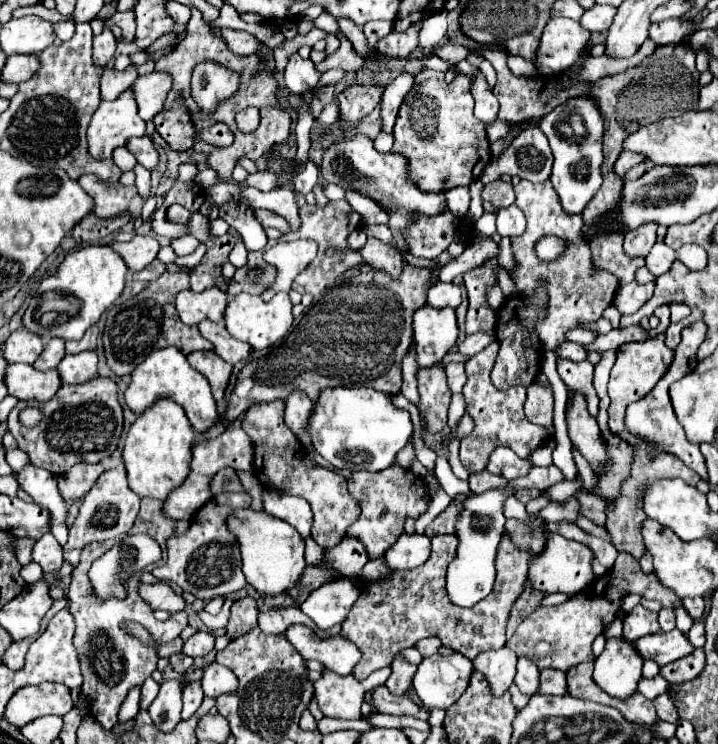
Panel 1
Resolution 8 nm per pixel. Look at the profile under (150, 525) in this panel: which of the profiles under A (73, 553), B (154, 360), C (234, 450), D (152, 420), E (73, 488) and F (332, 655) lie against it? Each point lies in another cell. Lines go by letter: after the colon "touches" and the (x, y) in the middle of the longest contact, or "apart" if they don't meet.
A: touches (137, 514)
B: apart
C: touches (169, 517)
D: touches (153, 498)
E: apart
F: apart

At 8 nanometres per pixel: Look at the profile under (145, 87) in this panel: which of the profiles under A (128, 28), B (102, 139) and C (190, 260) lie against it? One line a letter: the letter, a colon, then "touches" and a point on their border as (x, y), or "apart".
A: apart
B: touches (137, 106)
C: apart

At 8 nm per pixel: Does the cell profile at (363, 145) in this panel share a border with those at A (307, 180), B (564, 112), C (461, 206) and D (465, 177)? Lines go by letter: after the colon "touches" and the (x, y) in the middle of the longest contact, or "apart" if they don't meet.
A: touches (319, 174)
B: apart
C: touches (445, 200)
D: touches (410, 178)

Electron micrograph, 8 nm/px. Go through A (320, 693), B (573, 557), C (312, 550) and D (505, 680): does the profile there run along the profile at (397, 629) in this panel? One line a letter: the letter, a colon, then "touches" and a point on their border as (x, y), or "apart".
A: touches (369, 674)
B: touches (526, 570)
C: apart
D: touches (488, 650)

